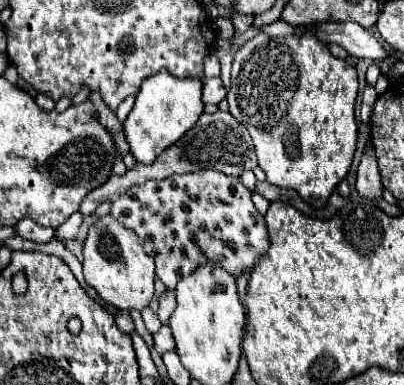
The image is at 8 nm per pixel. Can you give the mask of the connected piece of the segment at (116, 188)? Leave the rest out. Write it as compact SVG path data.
M215 112L215 114L201 114L201 118L197 120L197 124L175 144L171 144L169 148L165 148L159 158L151 164L135 164L127 174L123 176L109 176L109 180L105 184L101 184L99 188L95 188L95 192L89 192L83 198L83 204L79 206L79 212L83 216L89 216L97 210L97 206L101 202L111 202L119 196L123 196L131 186L141 186L147 180L163 180L175 174L187 174L187 172L195 172L195 170L203 170L203 168L213 168L219 170L227 176L235 176L239 178L245 170L253 170L257 166L257 158L255 158L255 148L249 136L249 130L239 124L229 112Z

